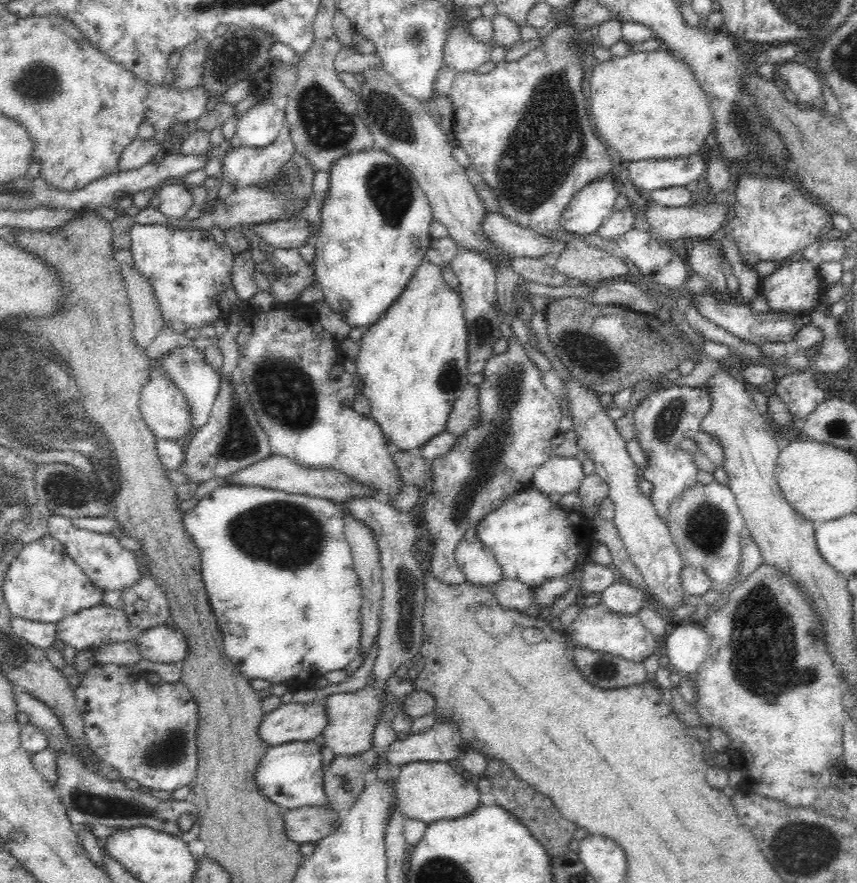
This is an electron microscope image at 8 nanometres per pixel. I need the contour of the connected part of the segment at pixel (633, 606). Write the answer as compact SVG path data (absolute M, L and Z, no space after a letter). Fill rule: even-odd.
M614 581L601 591L600 603L614 612L637 613L644 604L644 593L626 582Z

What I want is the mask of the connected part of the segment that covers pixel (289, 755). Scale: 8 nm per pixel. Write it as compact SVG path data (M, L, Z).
M294 741L272 746L258 764L255 782L259 792L281 809L302 809L305 806L328 808L323 790L323 765L321 748L315 741Z

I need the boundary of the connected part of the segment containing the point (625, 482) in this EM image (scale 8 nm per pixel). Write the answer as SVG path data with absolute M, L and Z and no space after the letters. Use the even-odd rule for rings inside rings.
M574 377L564 384L568 390L569 402L565 413L573 422L577 434L577 446L583 450L595 464L595 473L608 483L609 497L613 500L613 521L620 541L624 543L632 563L643 576L644 582L655 600L665 606L667 612L682 606L682 598L687 596L680 585L680 570L685 561L679 556L669 527L658 517L648 495L640 493L638 482L640 468L632 461L626 451L626 442L622 440L614 422L607 416L607 407L598 401L596 391L582 387Z

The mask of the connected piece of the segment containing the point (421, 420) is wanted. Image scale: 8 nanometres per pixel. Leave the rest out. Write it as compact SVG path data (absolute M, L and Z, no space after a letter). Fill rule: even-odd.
M424 258L420 263L420 266L418 266L418 269L414 271L414 276L412 276L412 279L408 282L406 288L404 288L403 292L398 296L398 299L388 309L386 309L386 313L382 314L382 317L378 322L374 322L372 326L369 326L369 328L364 331L360 344L361 350L354 362L357 366L357 373L362 377L362 382L364 382L363 395L370 402L372 418L380 425L382 432L385 434L386 440L393 449L416 451L420 446L422 446L422 444L424 444L424 442L428 442L432 436L440 434L440 432L444 431L444 428L446 428L446 421L448 421L456 398L461 395L464 388L466 388L469 383L468 327L464 316L460 294L449 288L444 279L444 272L442 272L442 269Z

